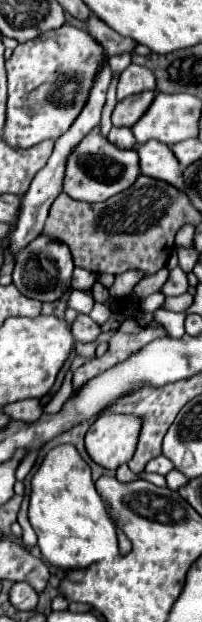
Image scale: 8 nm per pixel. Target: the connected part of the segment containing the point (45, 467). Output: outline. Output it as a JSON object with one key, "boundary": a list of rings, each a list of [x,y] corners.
{"boundary":[[[61,444],[47,452],[31,478],[29,522],[37,534],[43,558],[59,568],[87,568],[107,556],[119,554],[115,526],[101,502],[89,464],[73,444]]]}

